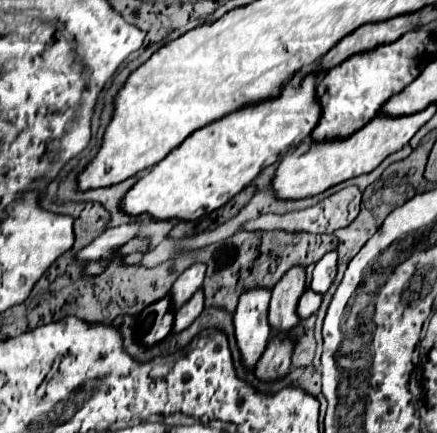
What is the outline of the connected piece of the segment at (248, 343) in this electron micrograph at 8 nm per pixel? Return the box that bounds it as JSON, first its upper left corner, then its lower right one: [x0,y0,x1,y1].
[234,288,270,370]

